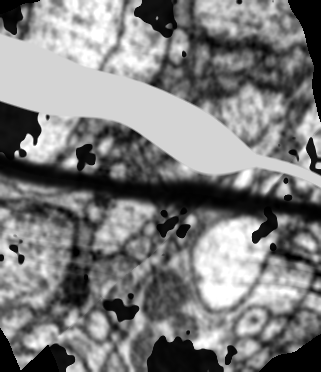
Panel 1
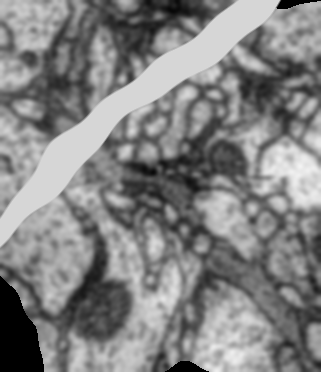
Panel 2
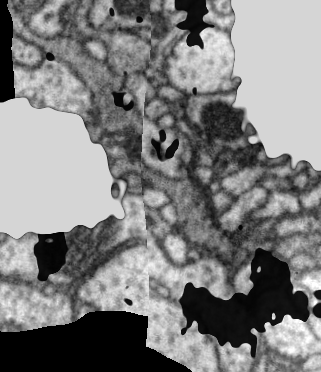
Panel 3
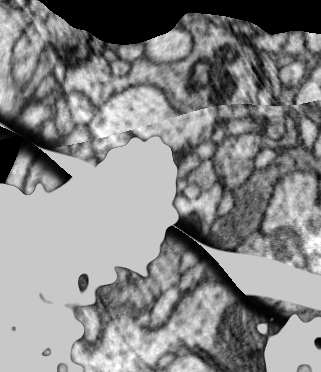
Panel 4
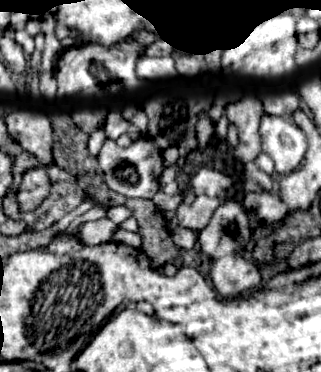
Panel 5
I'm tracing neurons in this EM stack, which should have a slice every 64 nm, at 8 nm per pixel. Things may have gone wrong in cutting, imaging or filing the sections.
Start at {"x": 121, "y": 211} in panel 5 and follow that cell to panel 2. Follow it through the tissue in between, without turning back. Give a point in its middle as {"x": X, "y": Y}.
{"x": 170, "y": 215}

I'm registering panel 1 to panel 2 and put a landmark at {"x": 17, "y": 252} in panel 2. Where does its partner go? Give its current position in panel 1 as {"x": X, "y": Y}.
{"x": 42, "y": 33}

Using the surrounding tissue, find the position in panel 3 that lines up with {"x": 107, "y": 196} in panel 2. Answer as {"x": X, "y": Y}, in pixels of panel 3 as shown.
{"x": 181, "y": 266}

